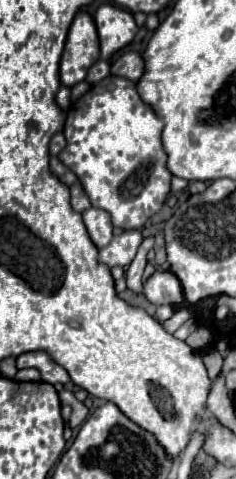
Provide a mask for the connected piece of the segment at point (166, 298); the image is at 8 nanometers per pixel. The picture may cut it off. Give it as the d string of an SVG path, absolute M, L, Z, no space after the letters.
M157 269L145 283L143 295L153 305L181 305L185 301L183 287L171 271Z

